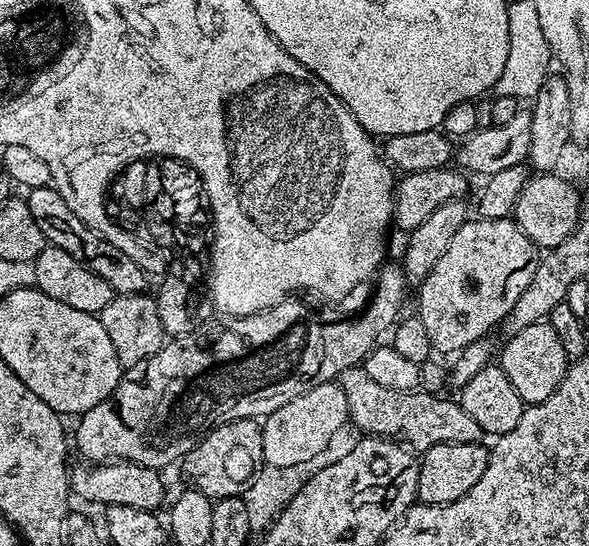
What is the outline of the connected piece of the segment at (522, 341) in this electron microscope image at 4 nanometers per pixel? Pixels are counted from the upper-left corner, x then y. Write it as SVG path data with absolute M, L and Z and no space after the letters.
M541 322L526 326L526 330L518 330L518 334L508 336L505 341L504 349L498 352L498 363L506 378L510 378L514 390L518 390L525 405L546 402L546 398L558 390L570 367L566 350L562 350L562 338L558 338L558 330L554 330L550 322Z

